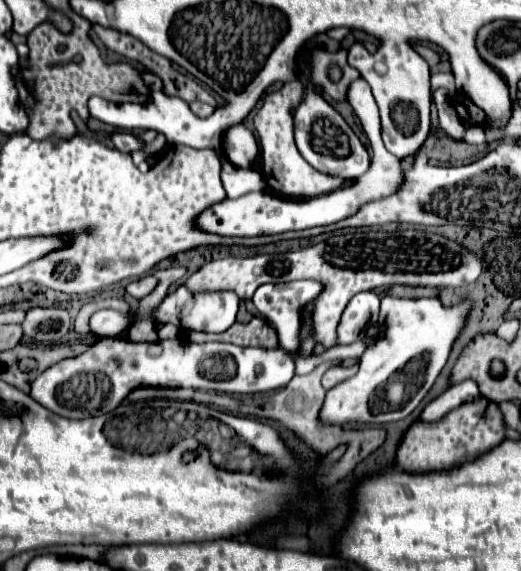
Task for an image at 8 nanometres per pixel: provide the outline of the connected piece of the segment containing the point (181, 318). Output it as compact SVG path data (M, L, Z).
M179 286L173 294L165 296L165 300L155 310L153 318L159 324L175 324L183 330L201 330L201 332L225 332L231 324L235 324L237 310L239 310L239 296L235 292L193 292L187 286Z

